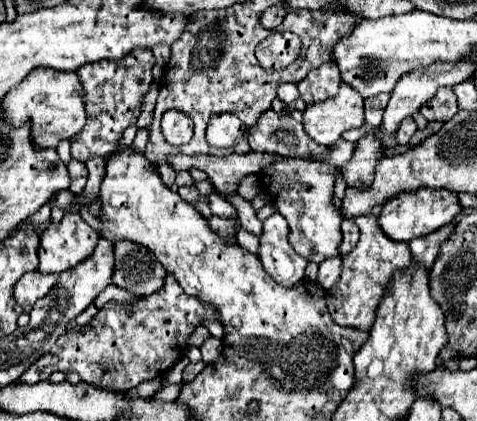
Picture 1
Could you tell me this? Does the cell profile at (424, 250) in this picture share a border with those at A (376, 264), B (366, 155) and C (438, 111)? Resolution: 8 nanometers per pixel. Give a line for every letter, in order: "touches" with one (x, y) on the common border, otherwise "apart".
A: touches (410, 252)
B: apart
C: apart

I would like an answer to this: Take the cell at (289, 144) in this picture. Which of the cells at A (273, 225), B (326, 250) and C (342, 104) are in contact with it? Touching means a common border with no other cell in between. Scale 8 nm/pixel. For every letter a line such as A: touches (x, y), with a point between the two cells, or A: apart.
A: apart
B: touches (296, 157)
C: touches (312, 138)

